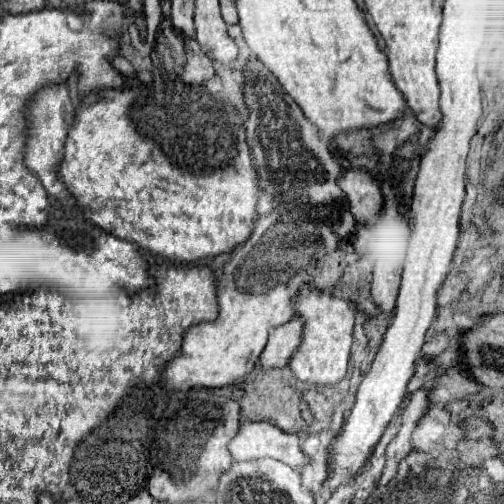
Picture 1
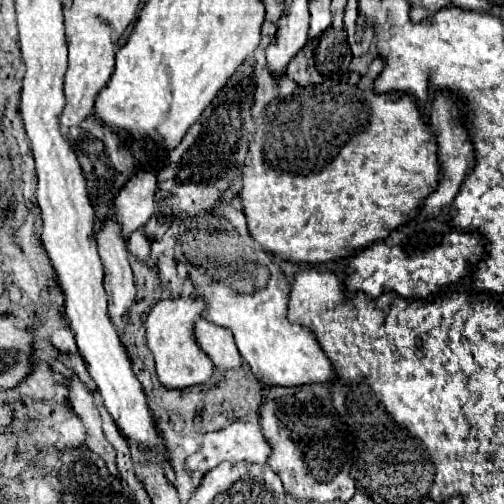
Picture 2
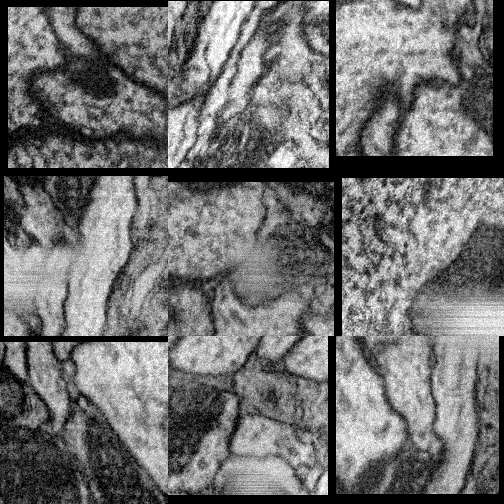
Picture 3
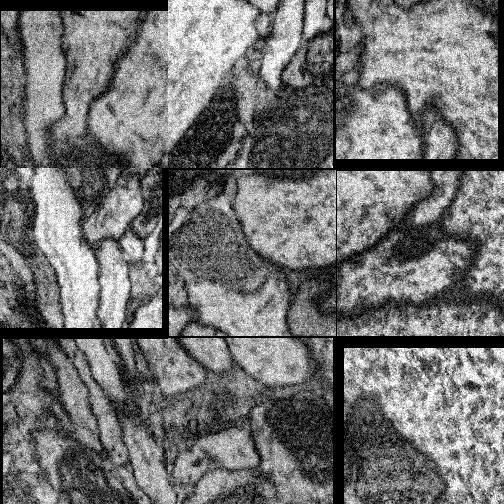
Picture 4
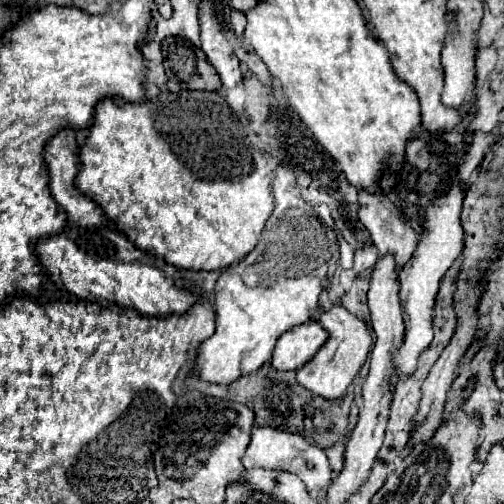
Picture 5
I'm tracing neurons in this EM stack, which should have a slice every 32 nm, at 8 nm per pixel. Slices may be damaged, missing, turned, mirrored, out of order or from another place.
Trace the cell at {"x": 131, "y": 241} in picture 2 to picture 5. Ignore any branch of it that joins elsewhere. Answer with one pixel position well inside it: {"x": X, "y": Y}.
{"x": 365, "y": 259}

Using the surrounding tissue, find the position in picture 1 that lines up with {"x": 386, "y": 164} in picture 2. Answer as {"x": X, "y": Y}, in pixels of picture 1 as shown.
{"x": 117, "y": 164}

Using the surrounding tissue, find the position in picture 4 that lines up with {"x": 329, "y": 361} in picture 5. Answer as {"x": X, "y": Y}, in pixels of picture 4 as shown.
{"x": 171, "y": 362}

